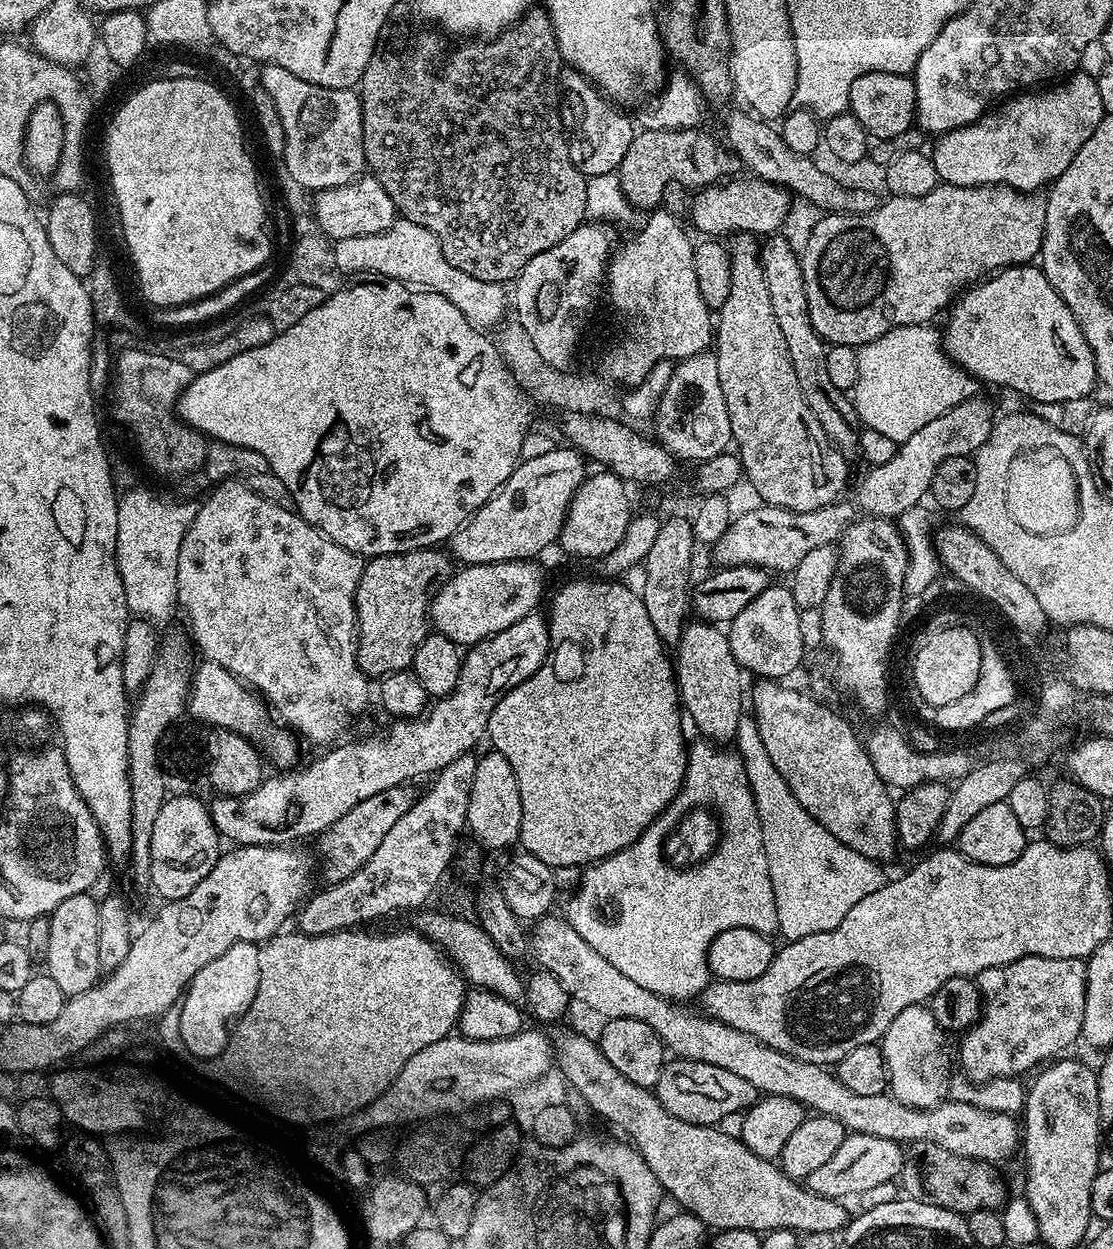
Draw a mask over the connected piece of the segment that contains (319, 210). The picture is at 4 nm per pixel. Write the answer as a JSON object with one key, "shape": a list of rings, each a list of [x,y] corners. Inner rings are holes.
{"shape":[[[370,174],[361,175],[346,186],[334,186],[311,197],[310,212],[315,216],[318,226],[332,242],[342,238],[362,238],[370,234],[382,234],[396,223],[398,213],[390,194]]]}

